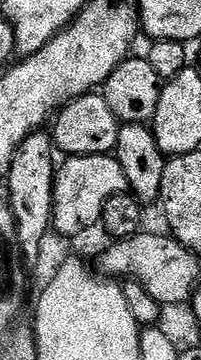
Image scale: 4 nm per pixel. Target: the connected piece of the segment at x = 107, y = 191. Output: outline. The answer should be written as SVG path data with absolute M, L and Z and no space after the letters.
M104 153L103 155L83 155L82 157L64 158L65 162L60 162L53 179L53 224L51 226L54 234L61 237L77 237L80 233L85 233L88 229L97 229L101 224L103 207L107 207L107 199L115 195L126 192L129 184L127 175L123 175L123 167L119 167L116 156Z

